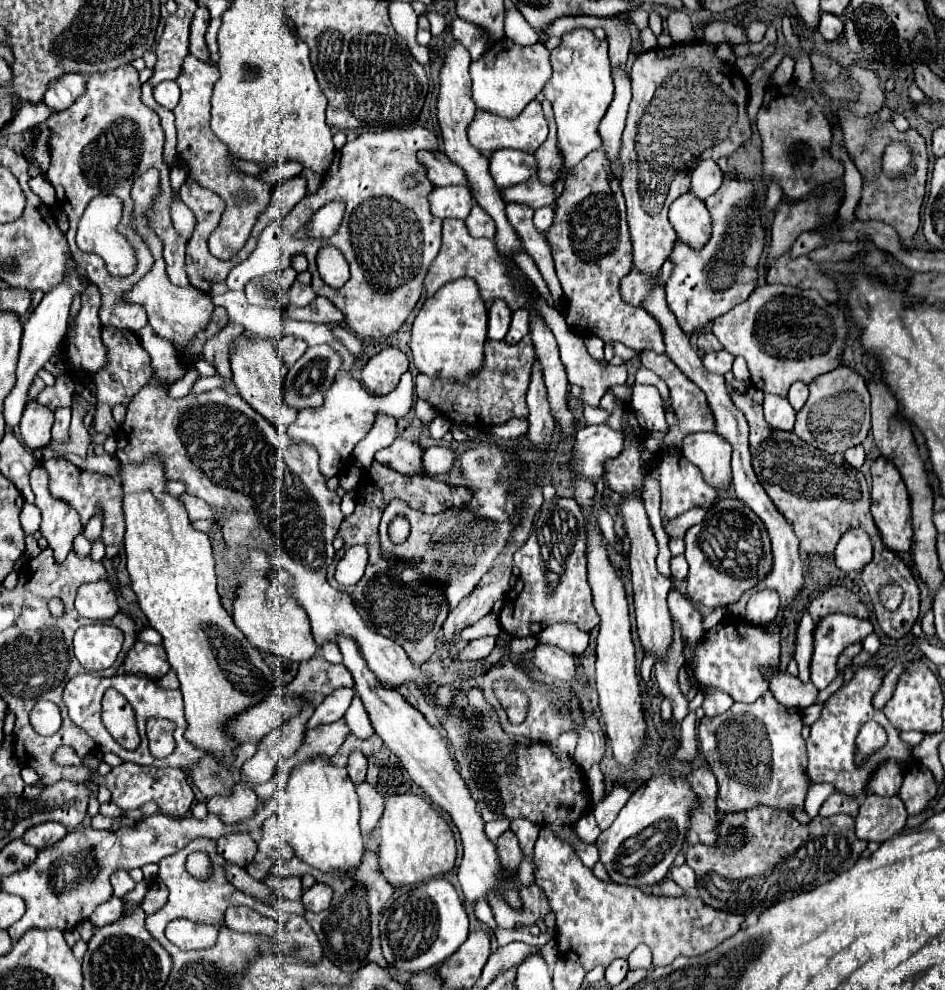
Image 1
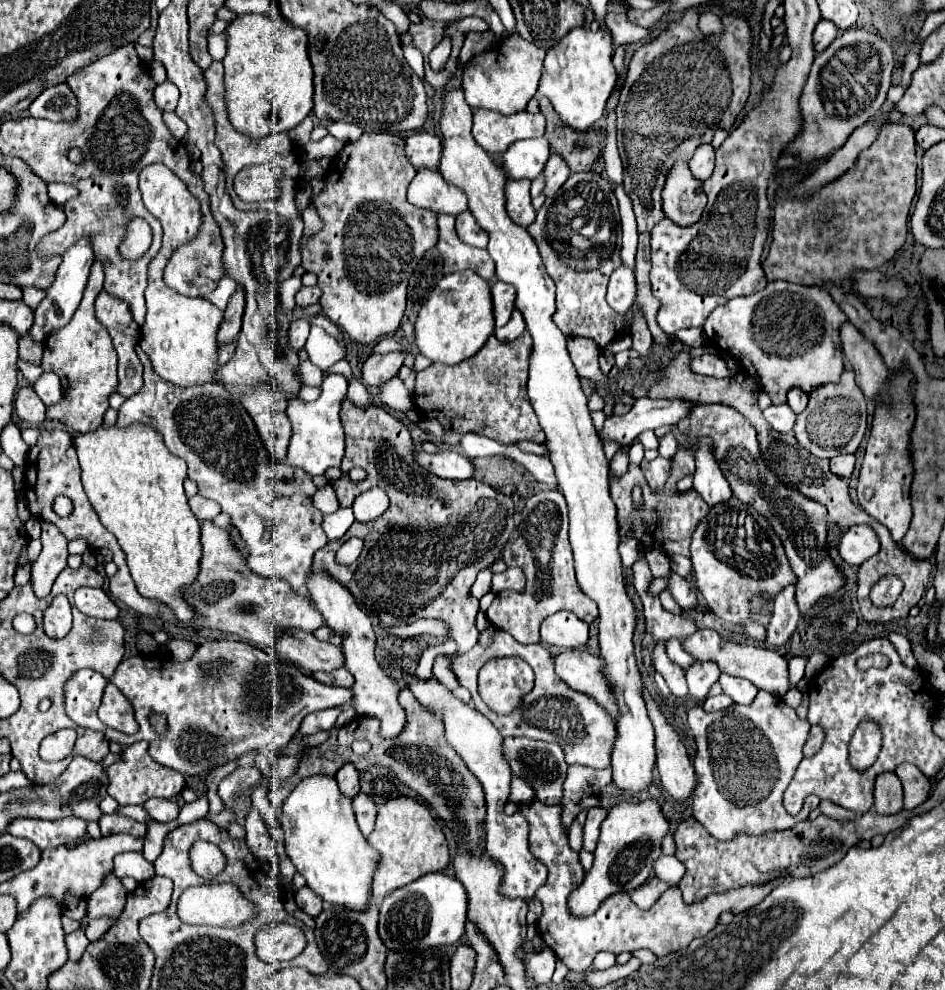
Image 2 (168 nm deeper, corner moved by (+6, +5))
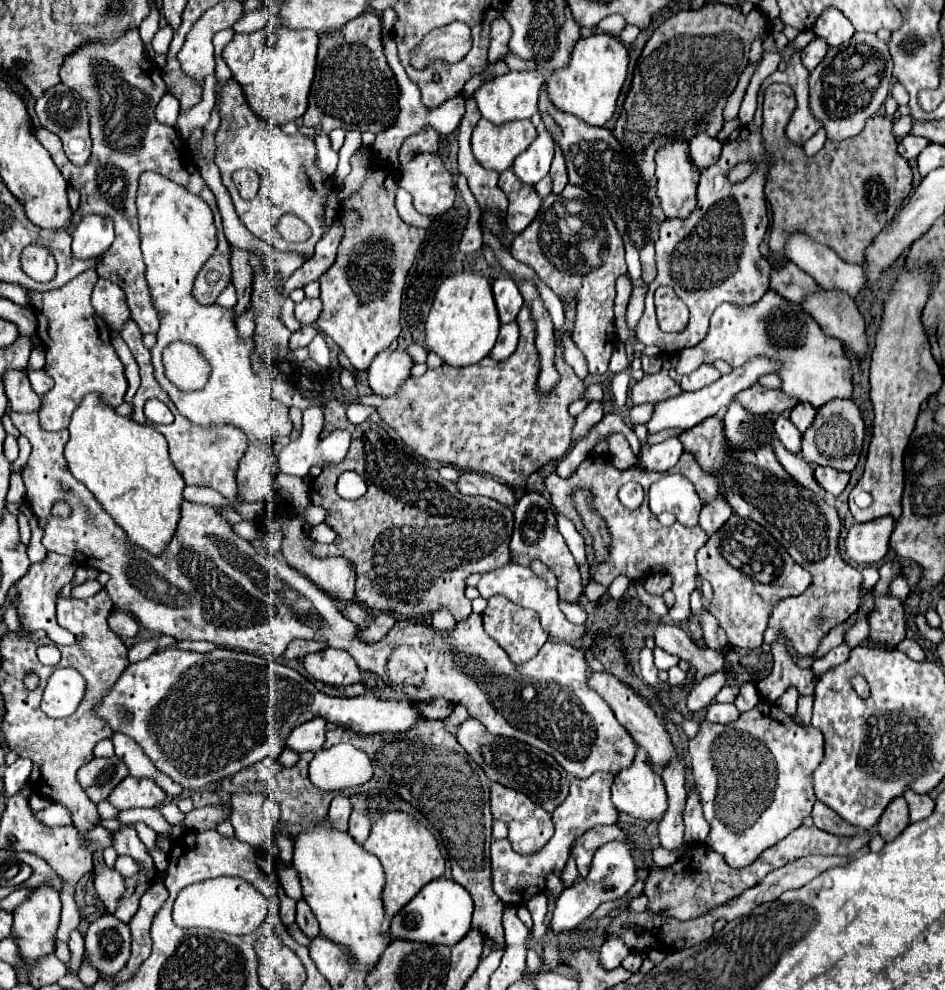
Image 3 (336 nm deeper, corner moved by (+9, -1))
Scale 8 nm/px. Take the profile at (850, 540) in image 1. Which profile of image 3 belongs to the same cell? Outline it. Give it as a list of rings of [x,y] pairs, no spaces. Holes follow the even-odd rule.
[[[876,519],[870,523],[852,525],[846,535],[846,555],[856,565],[870,565],[880,561],[888,551],[888,537],[894,521]]]

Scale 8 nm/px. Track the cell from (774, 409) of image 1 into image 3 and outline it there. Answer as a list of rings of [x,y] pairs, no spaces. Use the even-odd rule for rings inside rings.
[[[780,415],[780,417],[774,421],[774,431],[776,431],[778,439],[782,441],[782,445],[784,445],[788,451],[796,453],[796,451],[800,449],[800,431],[792,425],[792,421],[790,421],[788,417]]]

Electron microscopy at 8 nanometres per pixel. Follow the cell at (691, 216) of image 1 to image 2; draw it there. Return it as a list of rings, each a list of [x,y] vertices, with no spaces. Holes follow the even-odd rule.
[[[679,159],[667,171],[667,185],[663,187],[663,211],[677,225],[693,225],[699,221],[705,209],[707,197],[703,193],[703,183],[691,177],[689,163]]]

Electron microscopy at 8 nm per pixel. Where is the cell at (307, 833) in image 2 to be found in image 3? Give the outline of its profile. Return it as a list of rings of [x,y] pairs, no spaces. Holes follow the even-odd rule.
[[[326,817],[324,821],[318,821],[318,825],[302,829],[294,837],[292,867],[298,871],[304,889],[304,901],[316,915],[322,935],[344,945],[356,957],[356,969],[370,971],[390,943],[390,917],[386,917],[380,901],[384,887],[380,859],[356,843],[348,831],[332,829],[330,819]]]

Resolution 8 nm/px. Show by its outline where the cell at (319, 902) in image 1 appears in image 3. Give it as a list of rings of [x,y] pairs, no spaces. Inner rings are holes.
[[[300,899],[298,901],[298,911],[296,911],[296,923],[298,923],[298,927],[312,939],[312,937],[316,937],[318,933],[320,933],[320,929],[318,929],[318,921],[316,921],[316,917],[314,917],[314,913],[312,913],[312,909],[308,907],[308,903],[304,901],[304,899]]]

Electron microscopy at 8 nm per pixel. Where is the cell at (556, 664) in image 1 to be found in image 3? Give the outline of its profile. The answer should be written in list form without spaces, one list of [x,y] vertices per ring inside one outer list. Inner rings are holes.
[[[592,671],[588,677],[588,687],[594,689],[608,703],[608,707],[614,711],[618,723],[632,735],[632,739],[640,747],[644,747],[648,751],[648,755],[656,767],[666,767],[676,757],[674,743],[670,739],[670,733],[664,729],[662,719],[658,719],[654,709],[646,703],[646,699],[638,691],[634,691],[630,685],[626,685],[622,679],[618,679],[616,675],[612,675],[608,671],[600,671],[600,673]]]

